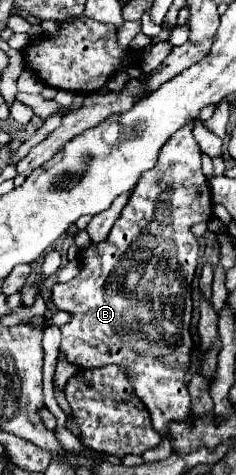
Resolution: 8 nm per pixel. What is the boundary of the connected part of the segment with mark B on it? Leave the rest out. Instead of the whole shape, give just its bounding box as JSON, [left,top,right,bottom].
[52,123,212,435]

